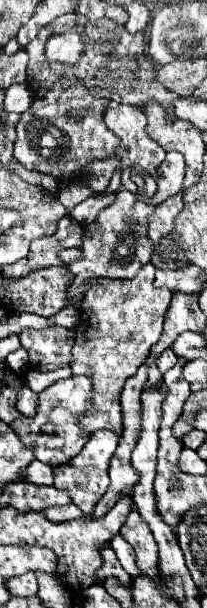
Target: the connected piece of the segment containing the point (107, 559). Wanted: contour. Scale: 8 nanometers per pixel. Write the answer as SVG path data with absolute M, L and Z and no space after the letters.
M104 547L102 549L102 567L96 571L96 583L102 583L104 579L108 579L108 577L116 577L118 581L122 581L122 583L130 583L132 579L130 579L130 575L122 569L122 565L118 563L118 559L116 559L116 555L114 555L114 551L110 549L110 547Z

